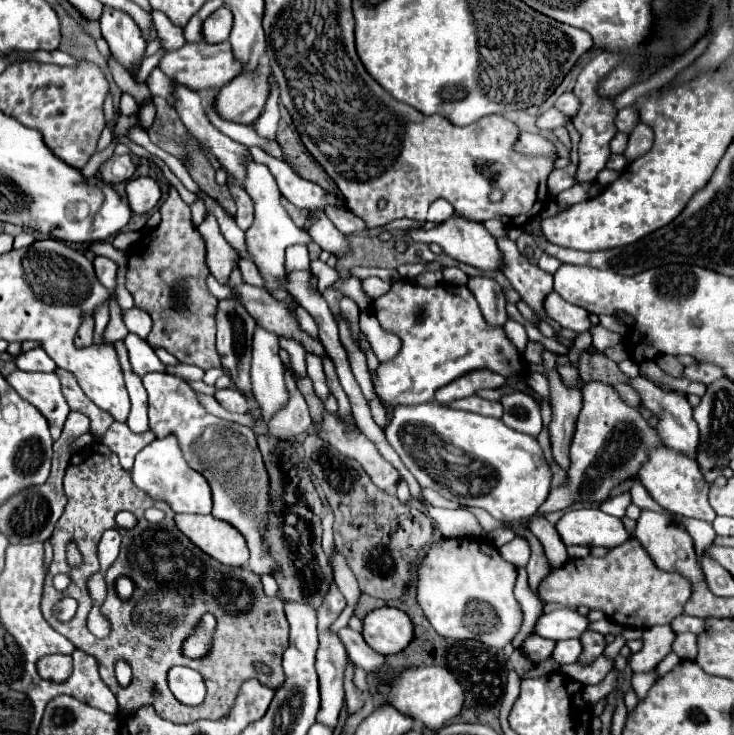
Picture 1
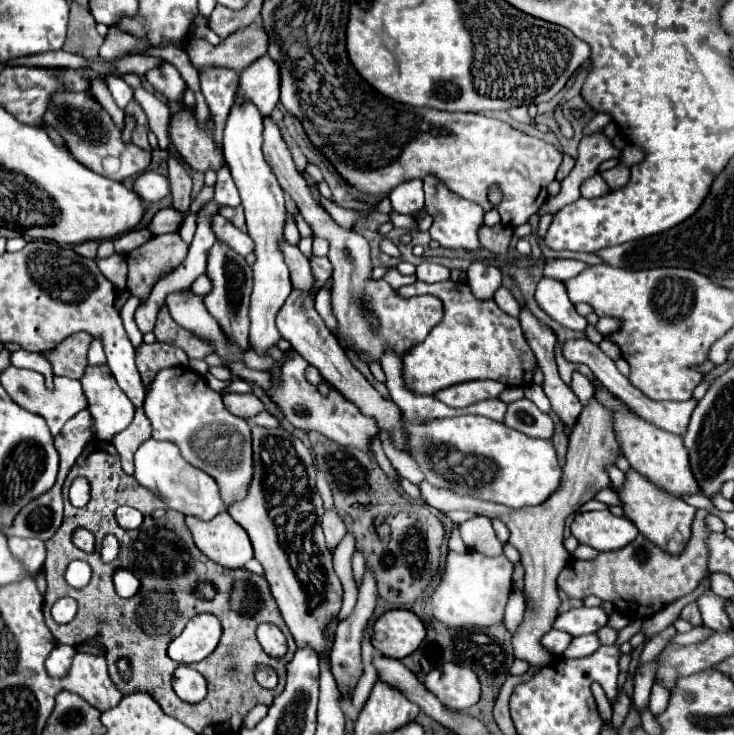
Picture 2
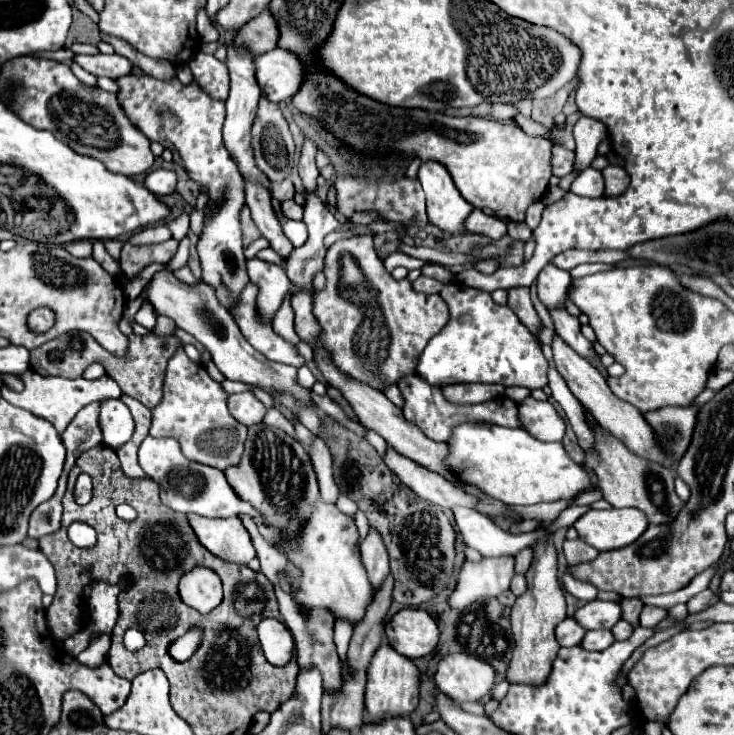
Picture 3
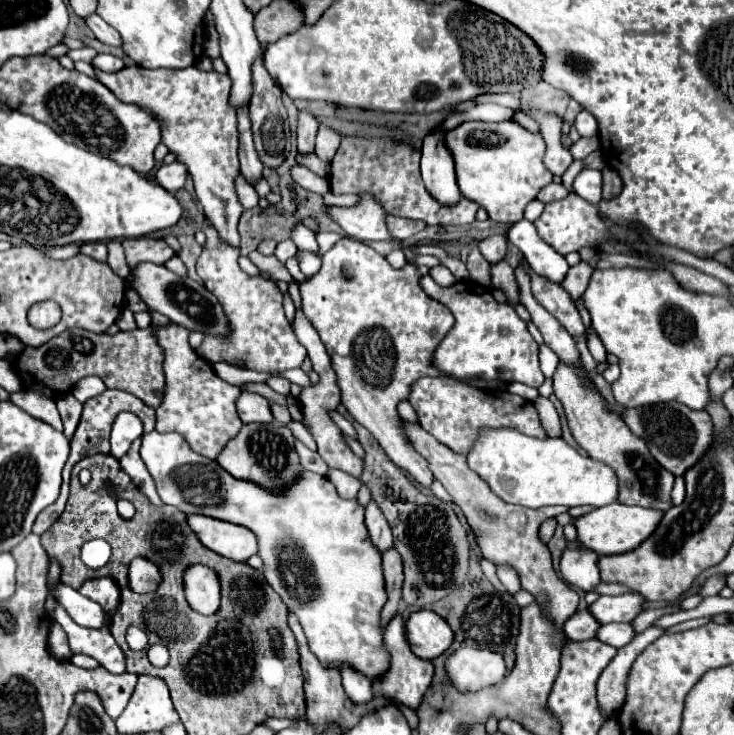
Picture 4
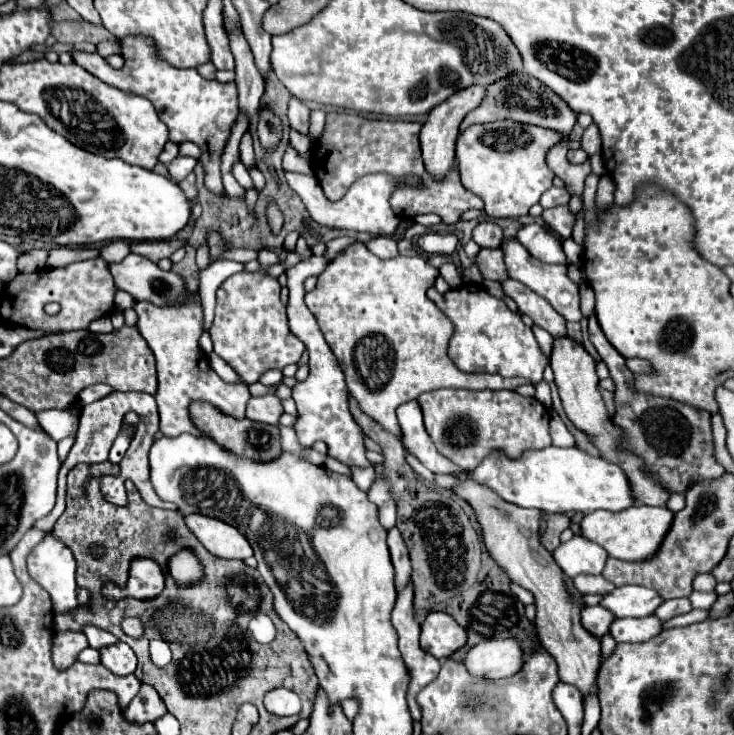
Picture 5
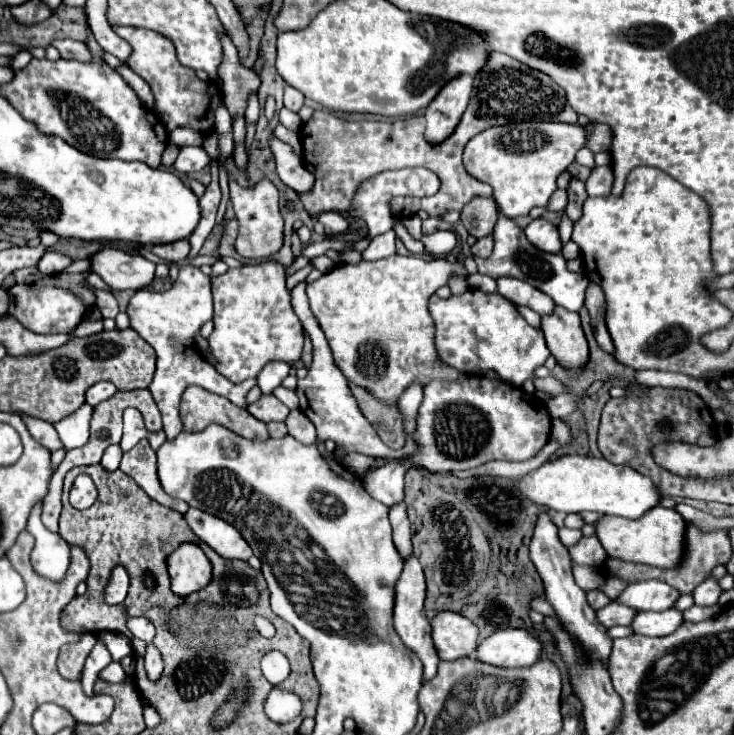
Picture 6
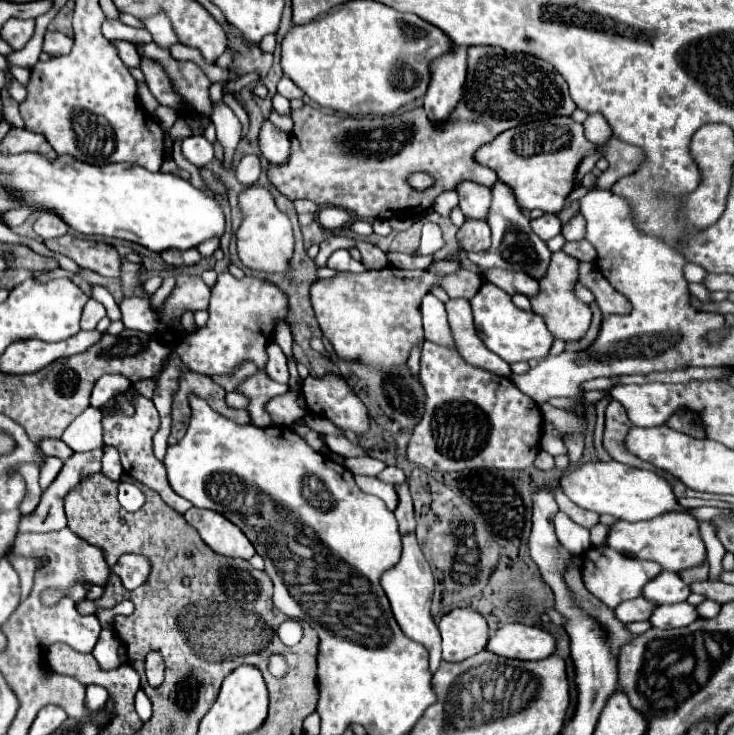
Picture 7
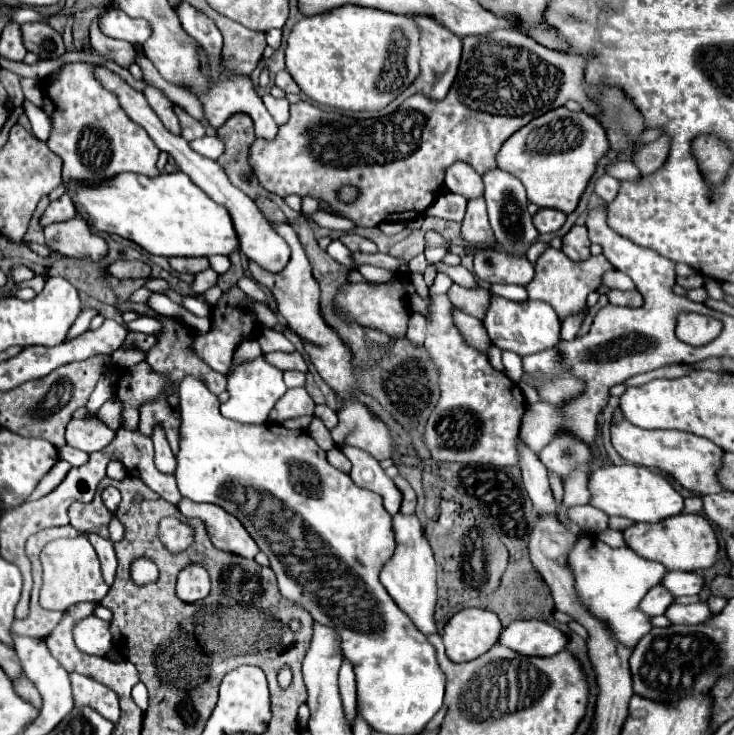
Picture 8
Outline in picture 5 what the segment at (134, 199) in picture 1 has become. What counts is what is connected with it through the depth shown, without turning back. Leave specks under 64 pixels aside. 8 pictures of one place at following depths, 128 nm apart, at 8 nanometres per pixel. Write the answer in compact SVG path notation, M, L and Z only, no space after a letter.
M178 156L176 160L172 160L172 162L168 164L168 172L170 172L170 176L174 178L174 182L182 182L182 180L194 170L196 164L198 164L196 158L190 158L190 156Z

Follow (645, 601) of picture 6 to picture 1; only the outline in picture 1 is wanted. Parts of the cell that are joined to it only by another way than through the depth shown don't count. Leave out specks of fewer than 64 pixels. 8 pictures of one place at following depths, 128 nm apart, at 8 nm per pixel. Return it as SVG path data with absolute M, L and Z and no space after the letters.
M560 608L538 618L536 634L554 640L580 638L588 630L588 626L590 626L588 616L582 616L572 608Z

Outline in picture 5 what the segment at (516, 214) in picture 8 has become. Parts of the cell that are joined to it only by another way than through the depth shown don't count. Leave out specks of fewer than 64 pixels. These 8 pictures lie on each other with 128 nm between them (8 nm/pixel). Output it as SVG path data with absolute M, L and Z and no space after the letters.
M504 238L500 244L502 252L504 252L504 262L508 260L508 276L514 280L520 280L522 284L530 286L534 292L538 292L540 296L544 296L556 312L560 312L568 322L578 322L582 318L580 312L580 292L578 292L578 284L572 282L568 278L568 266L566 264L544 264L540 260L536 260L516 238Z

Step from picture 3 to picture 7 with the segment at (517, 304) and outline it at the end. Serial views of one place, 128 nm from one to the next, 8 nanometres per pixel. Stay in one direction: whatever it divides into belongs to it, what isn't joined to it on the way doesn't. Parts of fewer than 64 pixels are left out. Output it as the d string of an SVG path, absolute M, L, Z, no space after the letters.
M466 218L462 228L458 230L456 238L458 238L458 244L464 250L482 252L482 250L486 250L490 246L490 226L486 224L486 220Z

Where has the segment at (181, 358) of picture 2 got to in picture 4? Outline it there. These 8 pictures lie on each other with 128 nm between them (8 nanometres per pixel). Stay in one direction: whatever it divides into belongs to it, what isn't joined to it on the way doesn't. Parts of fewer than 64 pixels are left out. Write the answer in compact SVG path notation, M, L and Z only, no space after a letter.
M78 328L66 330L44 346L26 346L12 362L12 368L20 376L26 390L42 390L50 396L62 396L70 392L70 388L74 388L78 380L86 376L100 376L108 388L118 390L122 390L124 382L126 392L134 394L154 408L160 406L164 394L162 350L158 350L158 342L154 342L154 334L150 328L136 328L132 332L118 332L114 336L94 334Z

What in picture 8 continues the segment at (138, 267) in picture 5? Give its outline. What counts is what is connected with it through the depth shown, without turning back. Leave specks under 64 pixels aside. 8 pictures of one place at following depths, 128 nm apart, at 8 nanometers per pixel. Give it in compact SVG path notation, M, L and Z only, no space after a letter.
M70 218L66 222L54 222L44 228L46 246L64 256L100 260L108 246L102 236L94 234L82 218Z

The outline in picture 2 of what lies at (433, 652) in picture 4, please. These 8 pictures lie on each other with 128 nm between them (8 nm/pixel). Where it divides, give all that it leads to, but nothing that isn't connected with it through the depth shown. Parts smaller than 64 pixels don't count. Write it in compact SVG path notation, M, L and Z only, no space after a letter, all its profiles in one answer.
M390 610L372 626L372 644L390 658L410 656L426 636L424 622L410 610Z

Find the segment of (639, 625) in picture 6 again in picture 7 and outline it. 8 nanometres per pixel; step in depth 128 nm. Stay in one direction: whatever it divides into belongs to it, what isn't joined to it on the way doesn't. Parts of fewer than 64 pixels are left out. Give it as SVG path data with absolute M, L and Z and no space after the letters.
M688 602L658 606L658 610L650 616L650 622L656 628L682 628L694 620L698 620L698 612L696 606L690 606Z

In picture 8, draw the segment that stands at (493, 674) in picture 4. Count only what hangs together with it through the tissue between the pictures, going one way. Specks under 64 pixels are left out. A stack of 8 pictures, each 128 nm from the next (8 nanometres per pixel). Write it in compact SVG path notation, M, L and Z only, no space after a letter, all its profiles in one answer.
M518 620L504 628L500 644L524 656L554 656L566 646L566 634L542 620Z

